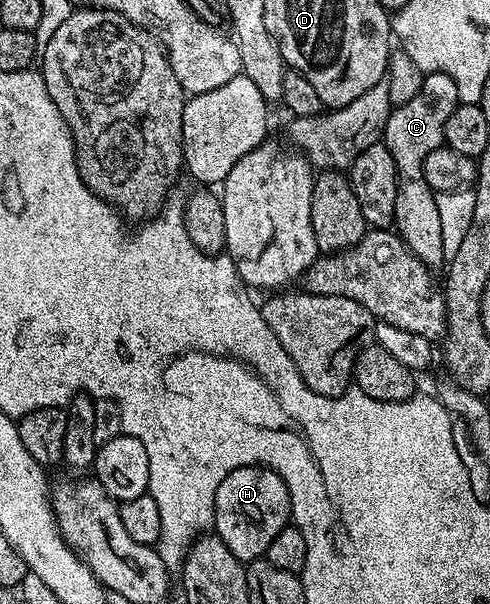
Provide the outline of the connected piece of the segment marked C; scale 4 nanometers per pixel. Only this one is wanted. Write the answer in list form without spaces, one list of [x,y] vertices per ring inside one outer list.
[[[428,73],[424,77],[417,96],[413,96],[413,100],[392,109],[381,137],[383,145],[389,148],[393,160],[399,166],[399,191],[397,192],[394,220],[397,233],[404,244],[426,266],[432,268],[438,268],[439,265],[442,267],[445,255],[441,248],[441,220],[437,217],[436,191],[431,190],[429,184],[424,180],[423,165],[425,156],[429,156],[429,152],[444,145],[445,120],[449,120],[449,116],[461,102],[457,94],[458,84],[450,73]]]

